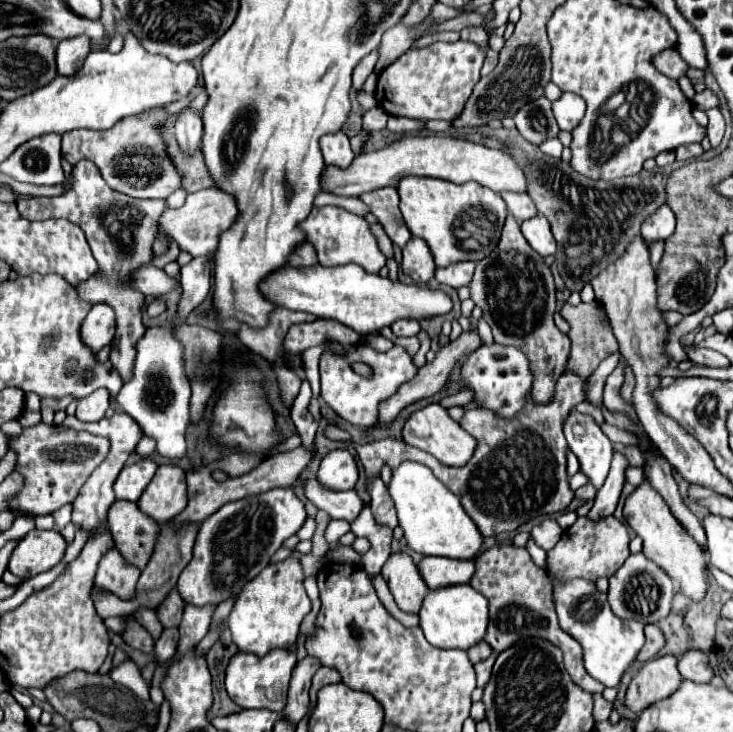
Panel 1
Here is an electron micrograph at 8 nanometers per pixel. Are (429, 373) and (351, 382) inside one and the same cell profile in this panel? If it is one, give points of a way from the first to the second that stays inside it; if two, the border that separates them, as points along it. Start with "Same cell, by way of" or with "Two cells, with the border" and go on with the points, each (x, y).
Two cells, with the border (379, 423), (379, 405), (394, 396), (402, 384), (413, 380), (416, 374), (418, 374), (419, 369)

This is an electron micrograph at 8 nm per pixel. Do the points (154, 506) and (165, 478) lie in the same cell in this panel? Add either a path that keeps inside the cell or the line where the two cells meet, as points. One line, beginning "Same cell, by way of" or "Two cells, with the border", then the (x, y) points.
Same cell, by way of (163, 493)

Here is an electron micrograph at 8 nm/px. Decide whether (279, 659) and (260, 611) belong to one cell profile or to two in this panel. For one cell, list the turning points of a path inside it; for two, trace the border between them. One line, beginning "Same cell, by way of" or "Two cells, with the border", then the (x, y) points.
Two cells, with the border (239, 651), (247, 652), (251, 655), (262, 657), (269, 655), (271, 651), (274, 651), (278, 648), (290, 649)

